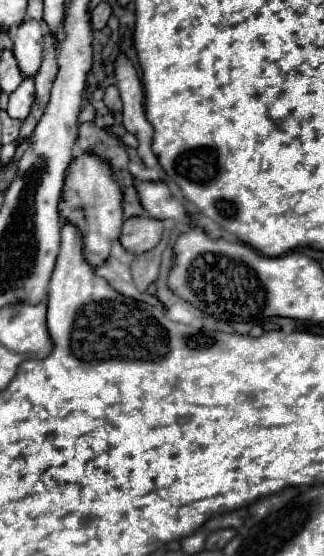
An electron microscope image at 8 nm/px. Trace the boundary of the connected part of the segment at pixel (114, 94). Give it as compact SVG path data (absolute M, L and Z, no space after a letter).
M109 85L105 89L105 97L103 97L103 103L109 107L109 111L113 113L121 113L123 111L123 105L121 105L121 97L119 97L119 89Z

